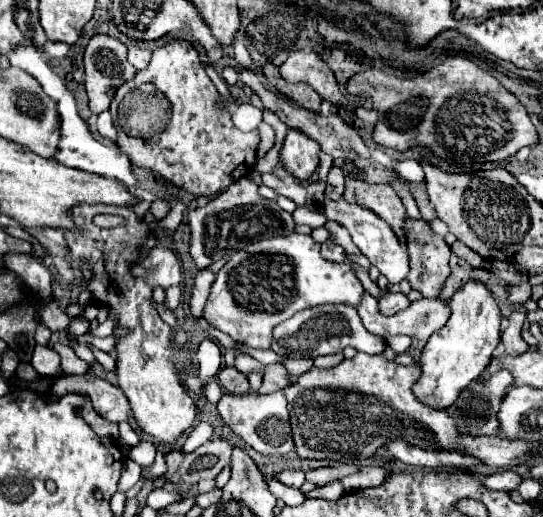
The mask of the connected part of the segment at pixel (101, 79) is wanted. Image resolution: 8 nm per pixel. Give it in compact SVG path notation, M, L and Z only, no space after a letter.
M96 34L88 42L86 52L84 52L84 68L86 68L84 86L86 86L86 92L88 92L88 98L90 98L90 112L92 114L100 114L100 112L108 110L116 90L126 80L132 80L136 76L136 68L128 62L126 56L128 56L128 48L118 38L112 38L112 36L106 36L106 34Z

